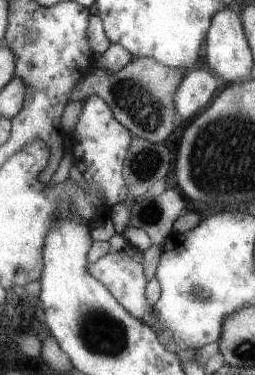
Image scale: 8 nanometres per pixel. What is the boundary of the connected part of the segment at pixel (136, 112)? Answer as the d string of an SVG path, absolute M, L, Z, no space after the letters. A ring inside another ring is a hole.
M138 56L118 72L105 74L101 69L92 70L82 78L82 82L76 84L71 100L85 101L89 96L98 95L114 111L115 117L131 131L131 136L160 143L174 130L176 90L180 88L186 73L184 68L168 68L154 58Z

